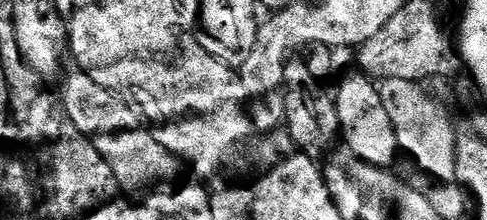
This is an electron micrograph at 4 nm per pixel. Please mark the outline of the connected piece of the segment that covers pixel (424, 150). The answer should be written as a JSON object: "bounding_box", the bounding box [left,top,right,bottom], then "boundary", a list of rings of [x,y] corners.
{"bounding_box":[379,80,458,180],"boundary":[[[383,80],[379,86],[380,98],[387,110],[389,122],[396,133],[398,149],[409,152],[418,166],[441,180],[456,179],[458,129],[448,112],[439,102],[427,96],[420,84],[407,80]]]}

